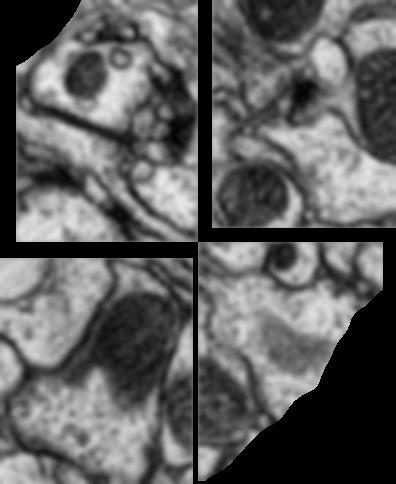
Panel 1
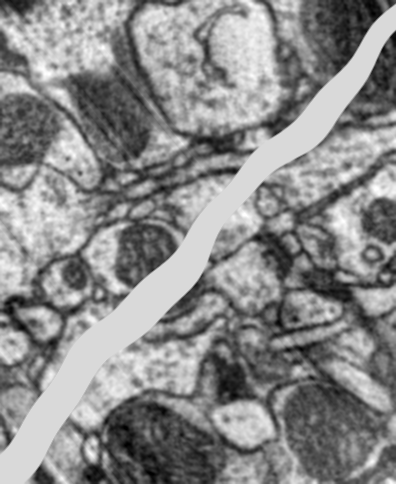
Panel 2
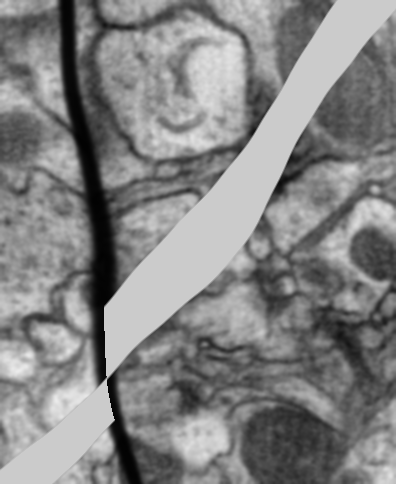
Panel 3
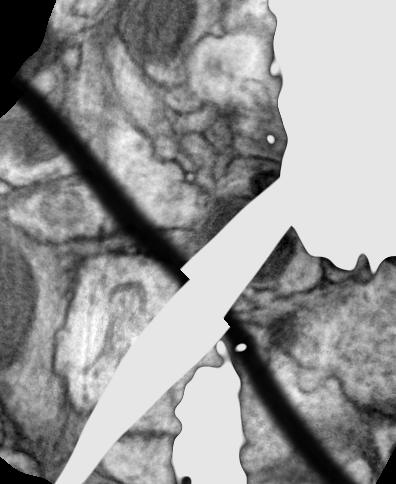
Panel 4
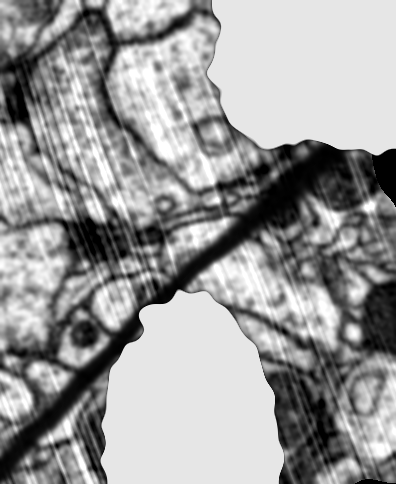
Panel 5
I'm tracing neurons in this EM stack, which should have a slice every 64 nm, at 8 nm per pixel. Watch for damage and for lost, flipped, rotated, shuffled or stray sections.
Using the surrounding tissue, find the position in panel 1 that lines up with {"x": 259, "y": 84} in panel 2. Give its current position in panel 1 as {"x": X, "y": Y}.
{"x": 49, "y": 217}

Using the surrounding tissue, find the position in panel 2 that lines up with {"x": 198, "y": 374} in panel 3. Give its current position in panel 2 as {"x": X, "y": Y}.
{"x": 230, "y": 347}

